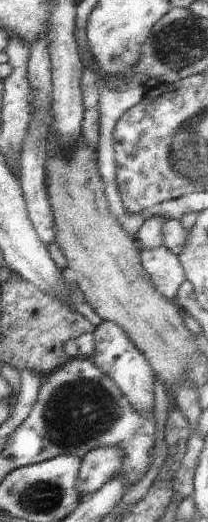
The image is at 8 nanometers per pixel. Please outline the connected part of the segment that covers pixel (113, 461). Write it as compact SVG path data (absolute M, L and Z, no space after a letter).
M97 447L81 458L77 493L82 497L93 495L101 486L119 472L123 454L118 447Z

